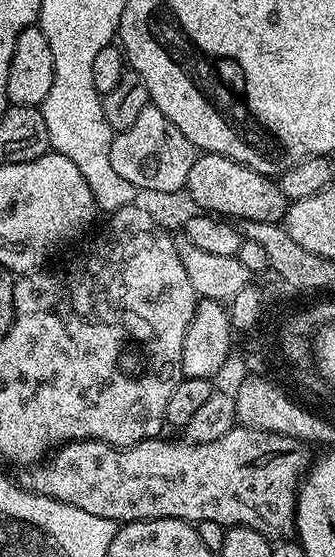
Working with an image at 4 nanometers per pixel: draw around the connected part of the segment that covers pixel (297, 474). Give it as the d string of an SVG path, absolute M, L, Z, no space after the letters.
M242 425L235 426L227 433L223 433L223 437L218 437L216 441L207 441L206 443L191 443L188 441L172 443L171 440L165 438L145 439L141 443L136 443L130 447L113 447L109 443L100 443L98 439L76 439L73 443L62 443L52 452L49 458L36 465L26 466L22 470L25 472L22 473L21 479L19 478L19 483L25 490L31 491L35 495L57 499L61 503L83 509L83 513L95 513L95 517L112 519L118 525L134 523L140 519L182 519L196 525L206 519L207 521L219 521L226 529L250 527L259 533L263 533L271 541L285 541L294 534L297 521L297 488L300 487L305 472L311 466L310 448L304 442L292 439L290 436L277 435L275 432L260 431L259 428Z

